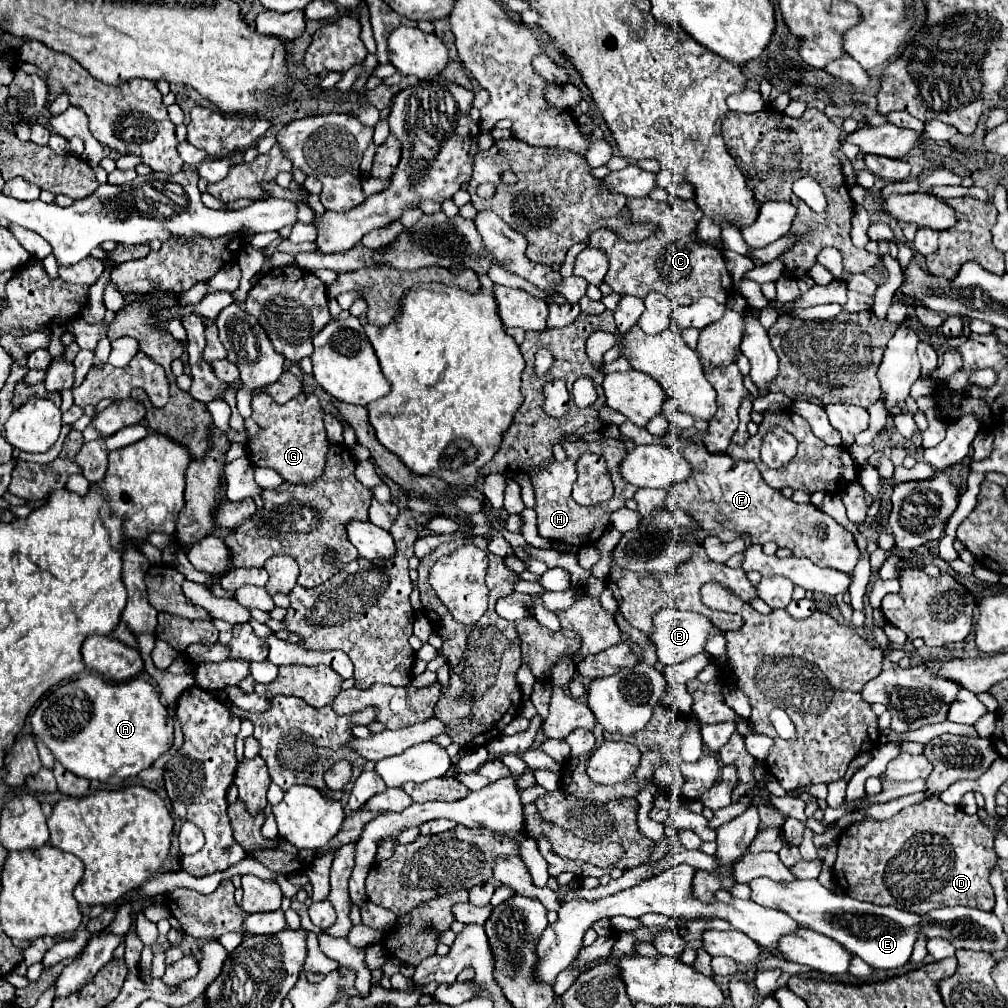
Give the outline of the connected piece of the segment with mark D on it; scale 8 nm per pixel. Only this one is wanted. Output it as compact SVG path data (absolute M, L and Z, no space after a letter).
M926 798L920 804L900 810L888 820L868 820L842 830L838 838L838 858L832 866L836 884L848 896L878 906L894 906L914 914L924 914L942 906L974 906L980 910L994 908L994 890L988 882L996 862L994 834L974 814L966 814L958 806L948 806L940 798Z

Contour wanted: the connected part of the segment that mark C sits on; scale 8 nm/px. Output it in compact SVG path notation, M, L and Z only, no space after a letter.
M650 198L628 200L628 208L636 222L650 220L656 224L656 232L650 238L628 244L616 238L612 232L594 232L588 242L588 248L606 252L610 266L604 282L612 286L614 292L632 294L638 298L644 298L648 292L660 292L678 306L688 306L702 296L710 296L720 304L726 304L732 288L732 278L726 270L724 256L716 248L692 242L690 232L694 230L696 222L690 210L678 210L668 202L656 202Z

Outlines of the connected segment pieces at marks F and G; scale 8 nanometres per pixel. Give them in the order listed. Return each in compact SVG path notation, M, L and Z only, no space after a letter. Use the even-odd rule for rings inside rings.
M674 430L662 436L662 440L670 448L682 452L692 464L690 480L672 484L672 488L666 490L666 508L670 512L678 508L698 520L702 540L706 536L718 536L722 542L732 542L748 536L752 544L776 542L778 548L788 548L796 558L808 558L820 568L834 568L846 574L854 570L860 552L852 534L816 506L796 504L784 498L782 492L770 488L754 462L744 462L728 454L710 454L702 442L692 442Z
M260 392L252 398L252 420L258 424L258 436L246 442L248 458L254 466L264 466L276 470L286 482L300 484L312 482L324 470L324 460L328 452L326 428L322 422L322 406L314 394L300 392L294 400L278 404L270 394Z

